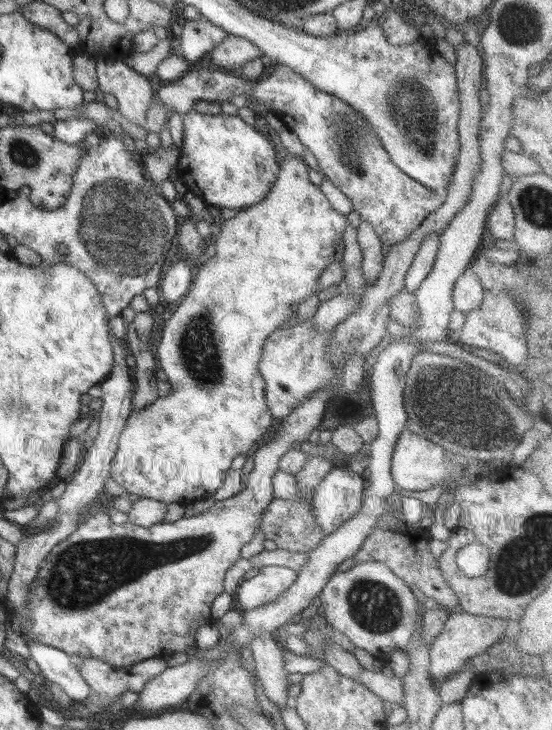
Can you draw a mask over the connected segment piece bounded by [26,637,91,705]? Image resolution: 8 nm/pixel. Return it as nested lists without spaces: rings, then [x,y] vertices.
[[[26,637],[26,640],[31,658],[38,664],[46,682],[51,681],[56,684],[64,694],[73,699],[73,705],[84,702],[84,699],[90,696],[91,689],[78,673],[70,655],[62,650],[35,642],[29,637]]]

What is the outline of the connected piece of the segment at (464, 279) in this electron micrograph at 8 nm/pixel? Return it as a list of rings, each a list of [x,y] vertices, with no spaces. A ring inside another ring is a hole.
[[[468,268],[460,276],[452,290],[454,308],[465,314],[472,310],[478,310],[483,302],[484,292],[485,289],[481,281]]]

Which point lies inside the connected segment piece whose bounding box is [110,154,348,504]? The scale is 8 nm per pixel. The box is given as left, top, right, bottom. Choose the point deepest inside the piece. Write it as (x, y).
(269, 258)

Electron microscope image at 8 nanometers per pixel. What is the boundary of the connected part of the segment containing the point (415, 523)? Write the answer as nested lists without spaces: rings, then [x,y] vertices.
[[[395,491],[386,498],[388,508],[386,514],[382,514],[371,530],[367,534],[366,540],[362,542],[360,550],[350,556],[359,562],[381,562],[396,573],[396,576],[406,581],[408,586],[416,586],[412,588],[416,593],[432,598],[438,607],[446,608],[450,612],[454,608],[460,606],[456,593],[446,582],[443,574],[438,568],[438,558],[430,552],[430,541],[428,529],[422,526],[420,520],[424,520],[422,516],[426,516],[425,504],[420,499],[410,496],[402,496],[400,491]]]

